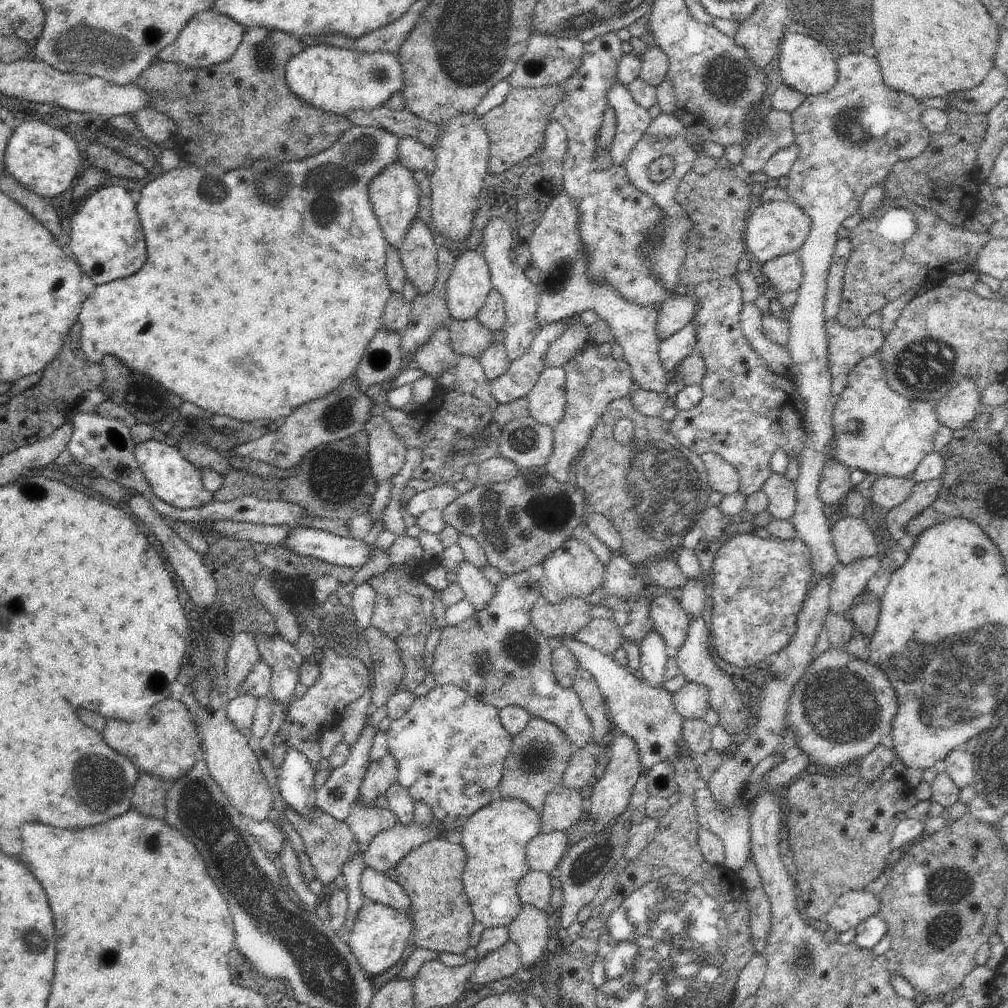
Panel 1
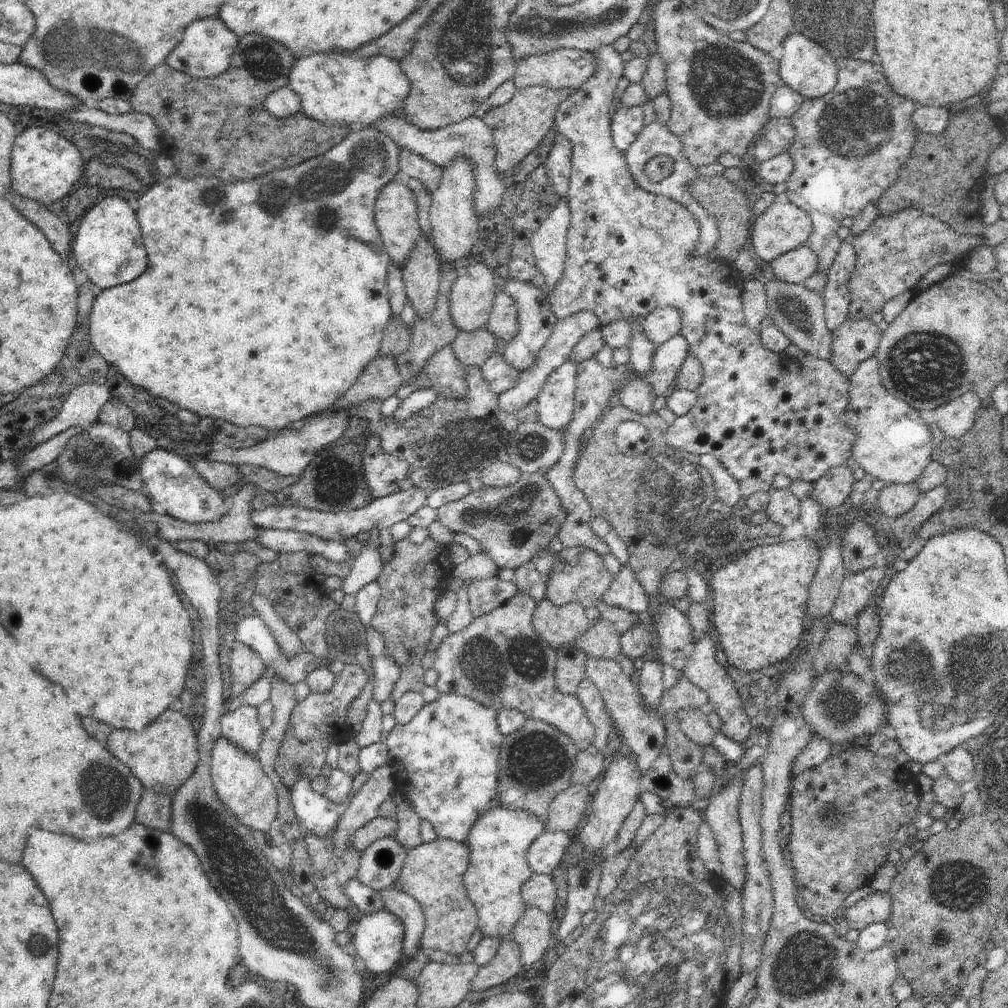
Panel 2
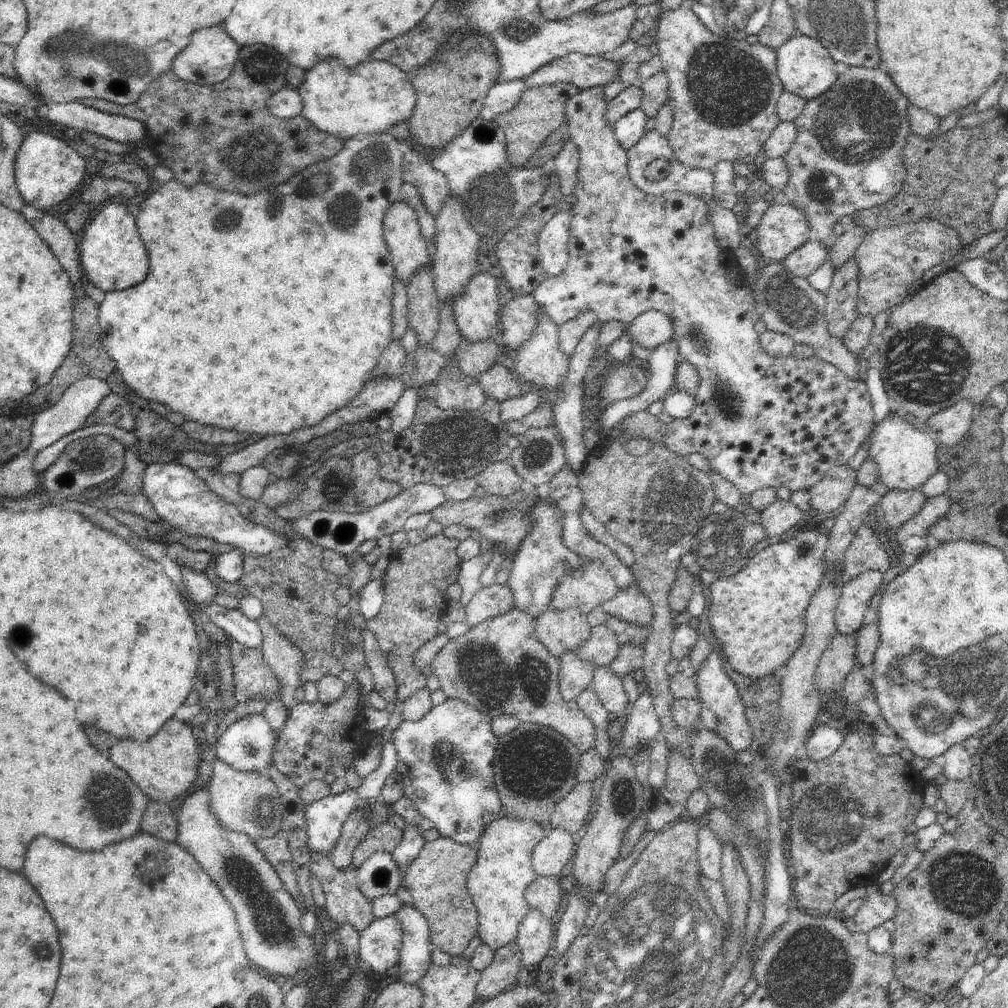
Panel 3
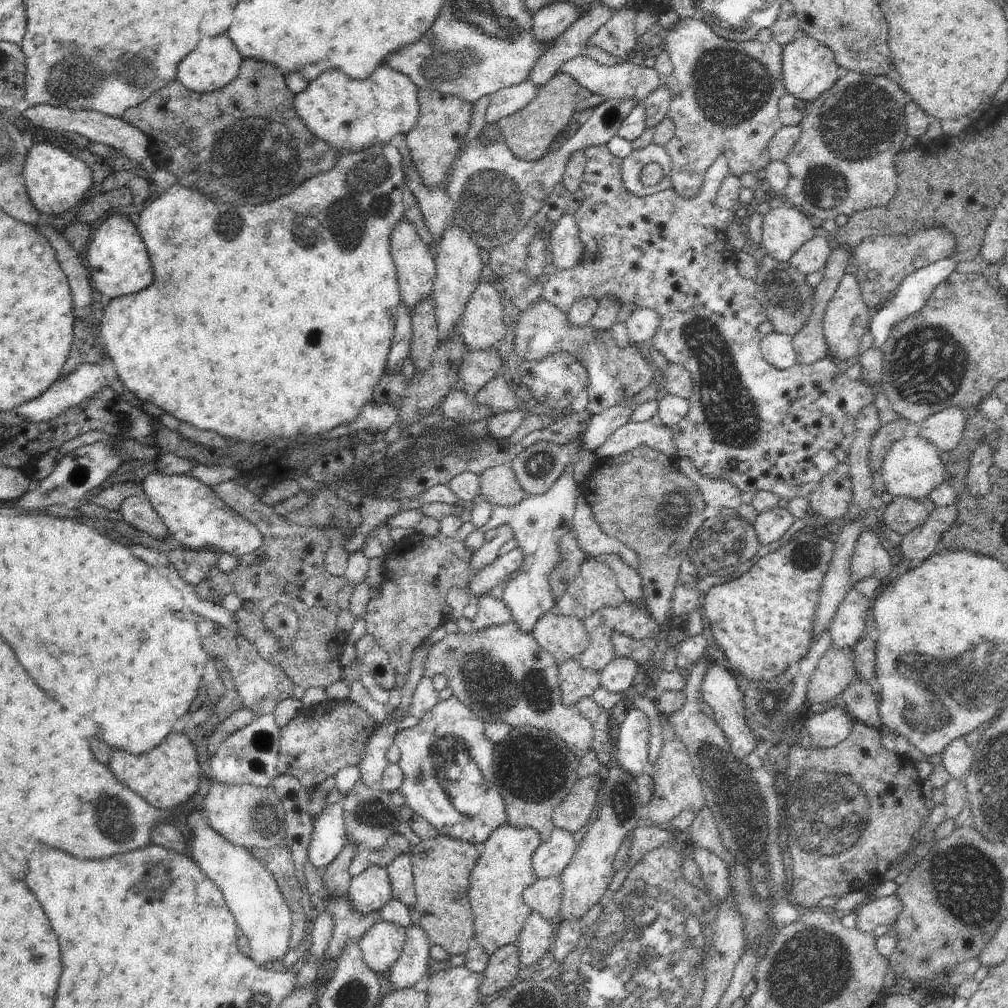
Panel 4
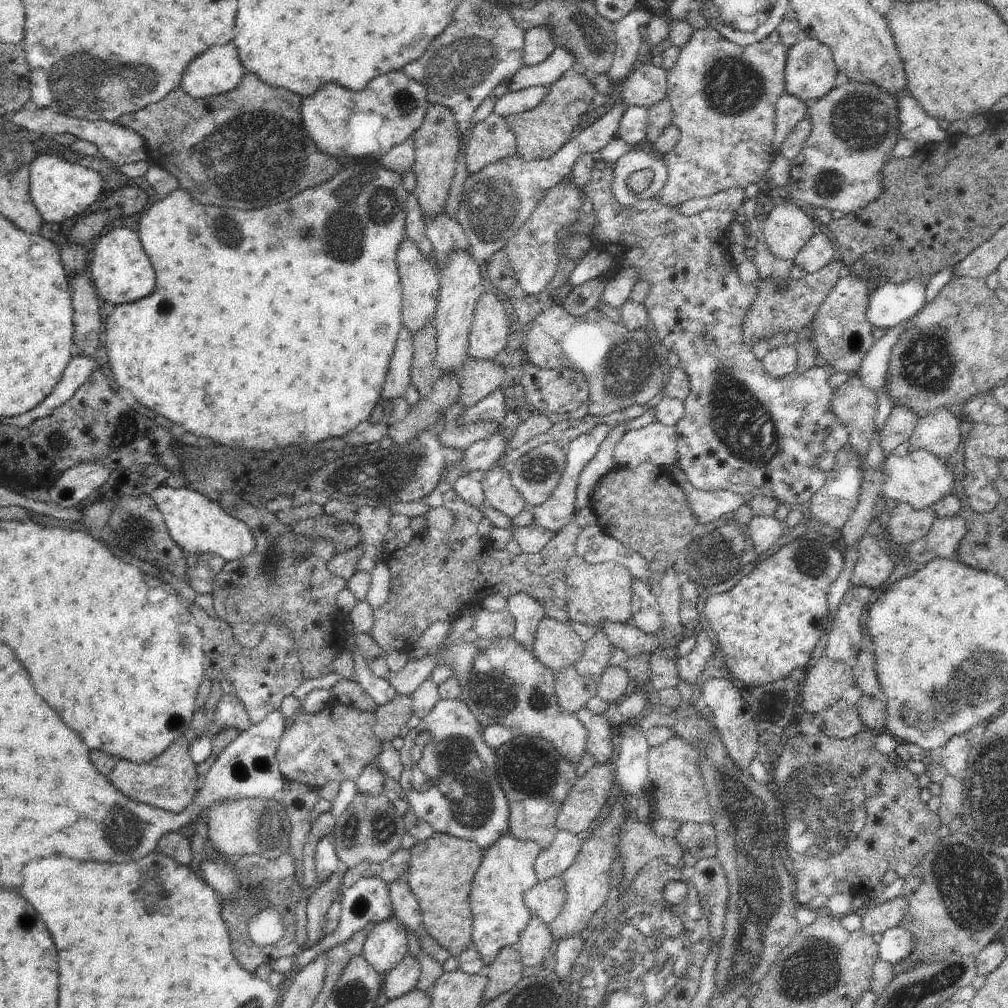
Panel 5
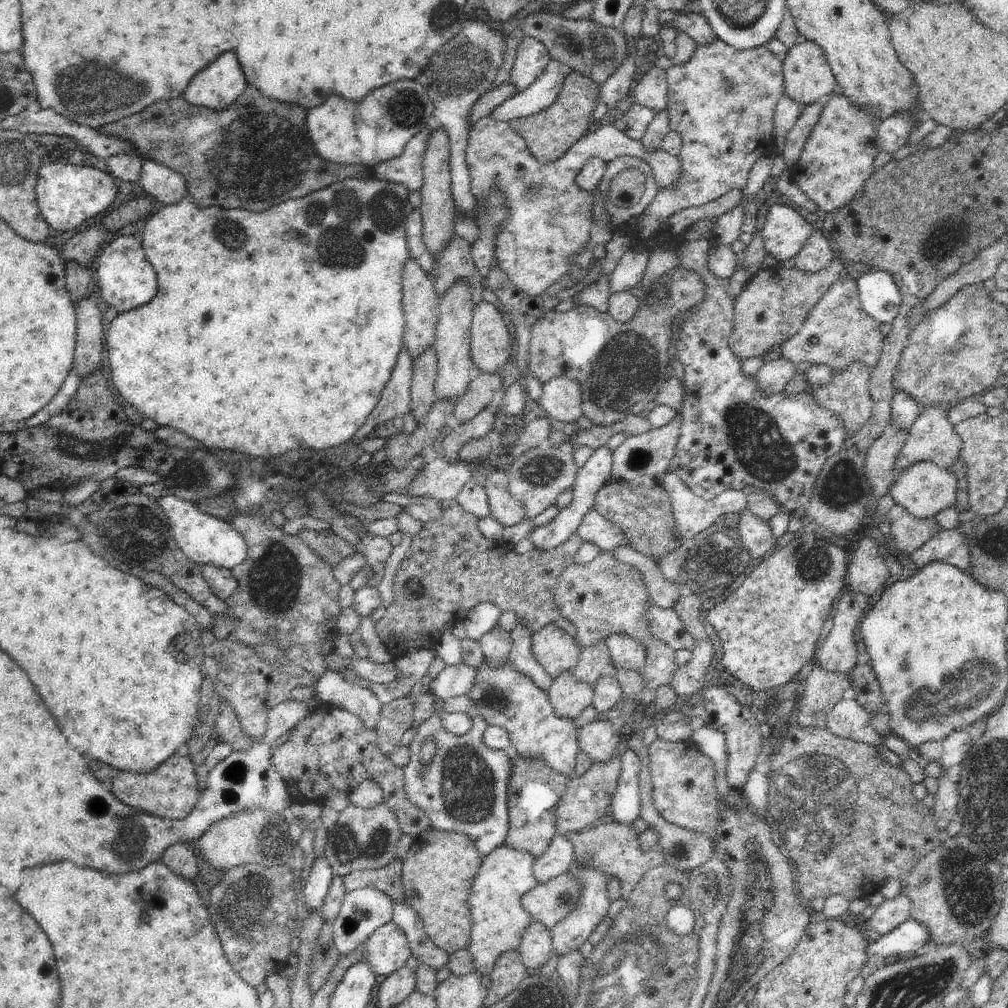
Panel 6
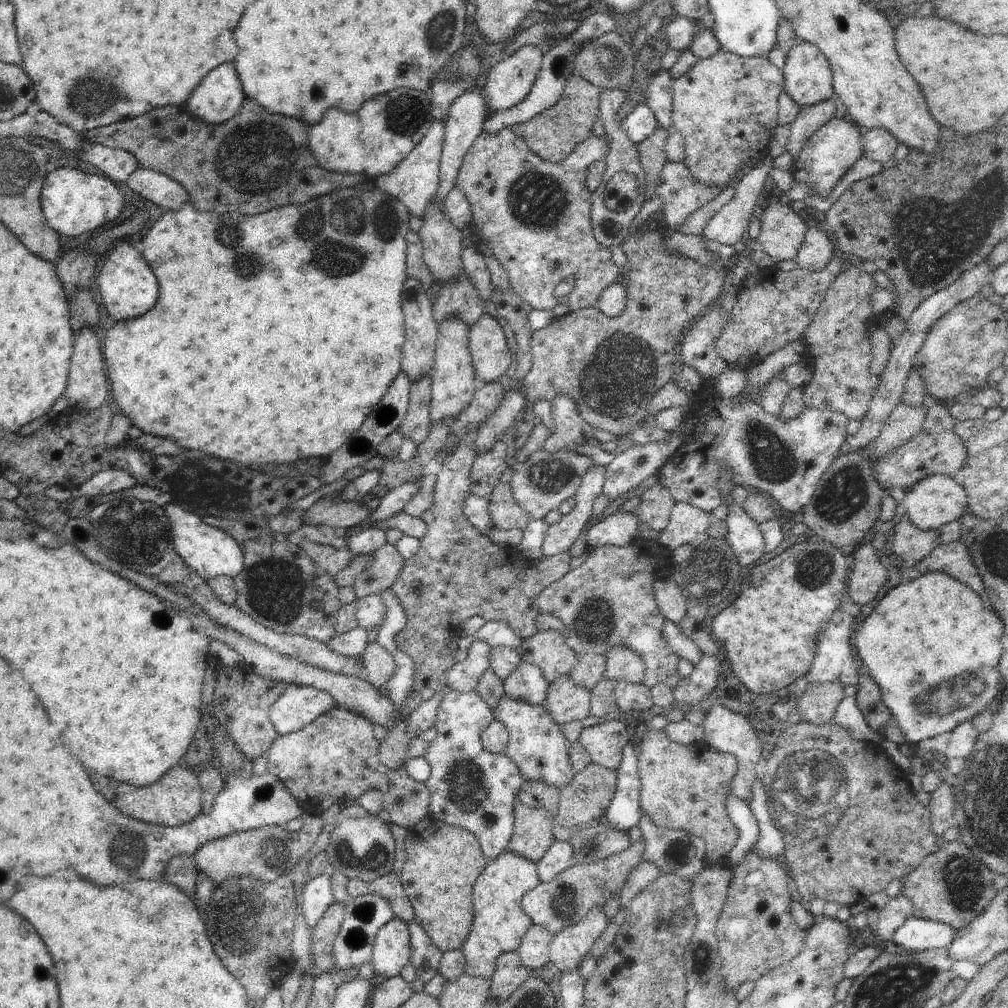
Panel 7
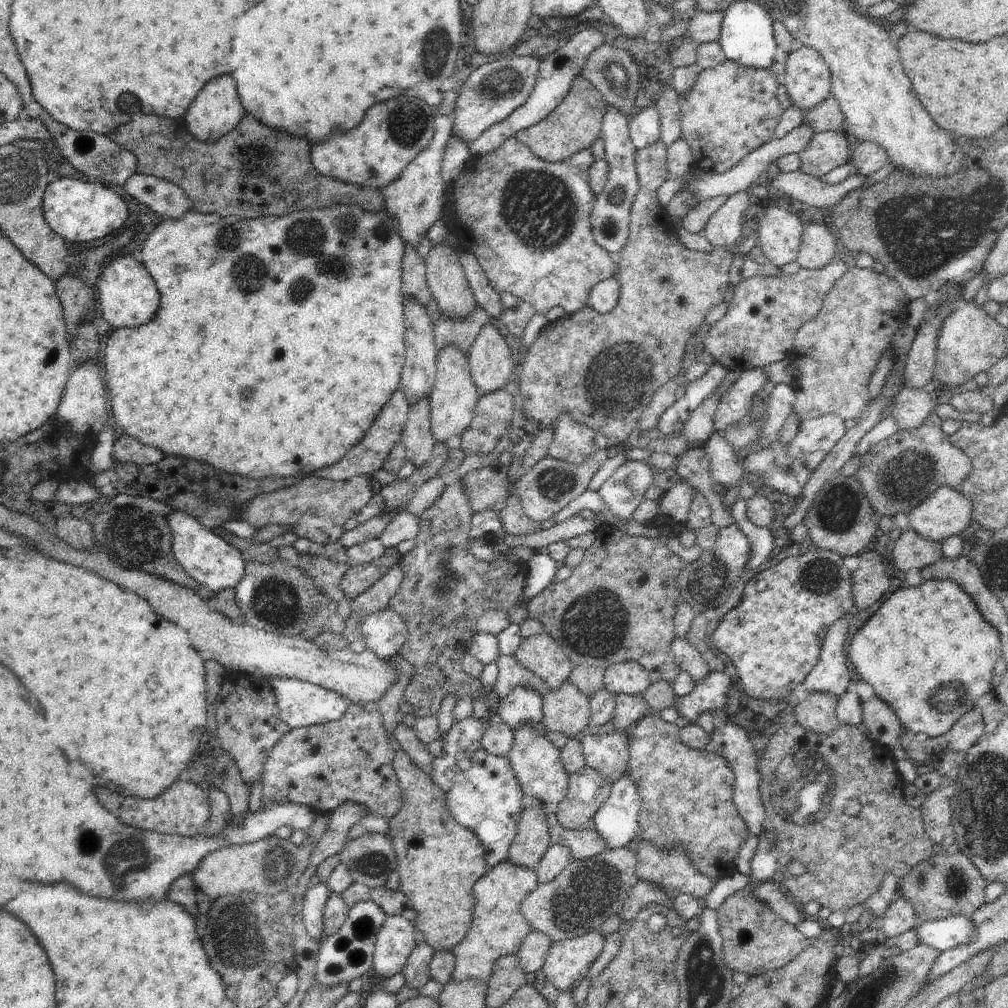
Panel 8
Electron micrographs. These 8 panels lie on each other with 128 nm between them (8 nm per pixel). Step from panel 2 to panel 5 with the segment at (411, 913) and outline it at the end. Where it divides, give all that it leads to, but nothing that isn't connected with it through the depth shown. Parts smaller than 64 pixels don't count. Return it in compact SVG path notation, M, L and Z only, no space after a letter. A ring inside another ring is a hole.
M406 953L400 964L387 972L387 976L381 984L382 992L388 1000L396 1000L396 998L408 994L411 990L416 989L420 972L422 972L422 968L418 959L410 956L410 953Z

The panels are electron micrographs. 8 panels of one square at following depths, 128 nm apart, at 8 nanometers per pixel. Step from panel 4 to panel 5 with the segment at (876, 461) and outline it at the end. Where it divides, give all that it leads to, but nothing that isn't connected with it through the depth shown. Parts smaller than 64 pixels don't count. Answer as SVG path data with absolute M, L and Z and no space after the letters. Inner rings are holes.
M895 406L887 417L880 434L880 446L885 454L894 452L912 436L919 416L906 406Z

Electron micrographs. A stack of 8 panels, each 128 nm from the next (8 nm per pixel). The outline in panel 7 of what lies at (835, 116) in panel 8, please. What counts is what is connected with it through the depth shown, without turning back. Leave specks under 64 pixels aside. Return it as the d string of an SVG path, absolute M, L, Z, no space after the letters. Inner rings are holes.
M832 96L812 107L804 107L799 112L790 126L790 134L787 142L787 151L792 154L794 160L805 148L806 142L831 119L835 118L836 102Z

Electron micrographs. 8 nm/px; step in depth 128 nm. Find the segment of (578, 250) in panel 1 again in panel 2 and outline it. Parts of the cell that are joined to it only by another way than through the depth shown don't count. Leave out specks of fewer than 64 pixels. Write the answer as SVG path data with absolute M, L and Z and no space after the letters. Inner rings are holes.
M562 198L553 212L531 237L532 252L536 266L544 275L544 287L541 289L548 298L560 283L566 260L568 259L566 242L571 213L567 198ZM634 317L632 320L624 320L624 321L629 322L631 327L630 328L631 337L629 338L628 348L630 349L629 364L632 365L632 375L646 380L646 377L648 377L652 373L653 357L654 354L657 352L659 346L656 345L654 342L651 342L646 337L646 334L644 333L643 330L643 323L645 322L644 317Z

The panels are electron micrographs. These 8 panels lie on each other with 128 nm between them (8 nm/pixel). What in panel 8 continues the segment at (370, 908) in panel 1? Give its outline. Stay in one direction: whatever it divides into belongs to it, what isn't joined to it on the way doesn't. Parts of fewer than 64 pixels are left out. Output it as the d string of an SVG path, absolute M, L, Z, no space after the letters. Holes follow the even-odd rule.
M404 915L387 917L377 934L372 969L384 980L402 973L416 946L414 922Z

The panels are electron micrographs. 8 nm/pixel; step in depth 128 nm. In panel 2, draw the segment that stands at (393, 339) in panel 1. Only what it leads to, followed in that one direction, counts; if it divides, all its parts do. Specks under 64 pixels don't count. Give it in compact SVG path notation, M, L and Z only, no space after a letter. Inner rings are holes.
M392 356L377 357L365 367L365 370L358 376L357 382L342 396L341 400L333 405L333 408L330 408L330 410L333 413L342 409L348 411L352 407L362 404L362 402L366 402L366 400L374 400L374 398L380 398L384 401L389 396L394 395L402 384L405 384L405 382L400 377L397 368L397 360Z

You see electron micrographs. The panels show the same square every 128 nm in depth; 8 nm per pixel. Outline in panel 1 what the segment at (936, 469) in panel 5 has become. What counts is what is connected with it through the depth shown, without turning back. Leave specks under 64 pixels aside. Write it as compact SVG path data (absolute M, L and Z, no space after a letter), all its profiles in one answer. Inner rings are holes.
M876 352L868 358L858 362L854 370L850 372L848 384L835 401L833 410L833 437L834 454L838 462L845 464L849 469L860 469L869 474L891 476L896 478L908 478L913 476L918 464L933 451L934 436L941 422L938 422L938 412L932 406L934 402L918 402L910 400L906 396L896 394L890 386L886 370L882 364L880 352Z

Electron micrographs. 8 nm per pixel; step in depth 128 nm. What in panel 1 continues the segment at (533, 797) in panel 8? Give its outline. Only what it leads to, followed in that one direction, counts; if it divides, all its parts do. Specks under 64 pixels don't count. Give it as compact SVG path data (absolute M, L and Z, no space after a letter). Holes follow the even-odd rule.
M528 572L505 576L494 586L493 598L486 609L476 611L461 624L448 625L442 629L430 672L436 679L436 685L456 686L472 699L494 706L498 711L513 705L524 708L532 717L545 719L558 726L577 749L582 749L592 741L593 727L581 706L578 694L572 688L560 687L556 681L552 671L552 648L542 632L532 625L530 610L539 597L541 597L539 584L532 580Z

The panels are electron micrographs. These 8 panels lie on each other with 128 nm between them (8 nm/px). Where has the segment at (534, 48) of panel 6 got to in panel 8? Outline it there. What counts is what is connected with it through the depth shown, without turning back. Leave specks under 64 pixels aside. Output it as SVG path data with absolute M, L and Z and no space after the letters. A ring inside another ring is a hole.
M534 56L496 57L494 61L478 67L460 88L452 113L454 126L450 136L462 138L468 146L497 122L508 118L517 108L526 104L536 86L540 60Z

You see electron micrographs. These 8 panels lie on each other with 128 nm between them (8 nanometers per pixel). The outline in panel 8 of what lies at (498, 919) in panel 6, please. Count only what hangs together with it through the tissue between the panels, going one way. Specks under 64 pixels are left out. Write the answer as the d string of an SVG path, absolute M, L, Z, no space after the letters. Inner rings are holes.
M508 859L480 877L473 888L475 908L470 930L464 940L451 950L456 964L450 982L474 979L488 983L498 958L516 954L520 950L531 931L530 924L520 912L520 905L538 883L535 870L520 868Z

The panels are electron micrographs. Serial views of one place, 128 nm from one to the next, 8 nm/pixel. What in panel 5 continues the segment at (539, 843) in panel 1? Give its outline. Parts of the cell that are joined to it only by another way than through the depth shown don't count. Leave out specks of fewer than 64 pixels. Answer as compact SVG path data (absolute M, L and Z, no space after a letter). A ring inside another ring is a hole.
M558 829L552 844L536 857L534 872L540 881L562 875L574 862L584 840L566 829Z

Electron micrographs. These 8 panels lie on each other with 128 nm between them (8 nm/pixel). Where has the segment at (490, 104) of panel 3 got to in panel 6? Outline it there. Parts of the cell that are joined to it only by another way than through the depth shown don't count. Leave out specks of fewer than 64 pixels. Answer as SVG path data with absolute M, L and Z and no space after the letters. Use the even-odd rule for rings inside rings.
M553 59L546 71L529 88L508 98L491 113L491 116L496 121L509 122L545 110L556 101L566 78L566 72L565 66Z

